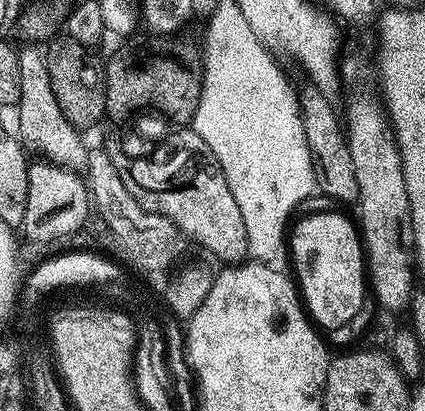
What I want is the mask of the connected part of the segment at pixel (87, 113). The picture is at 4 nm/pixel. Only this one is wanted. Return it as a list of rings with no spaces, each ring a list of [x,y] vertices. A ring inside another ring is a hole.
[[[57,35],[47,42],[44,58],[50,71],[50,87],[54,87],[54,99],[58,99],[58,107],[62,107],[62,115],[75,129],[87,131],[91,125],[105,120],[104,108],[104,69],[96,66],[91,57],[89,46],[78,43],[67,35]]]

